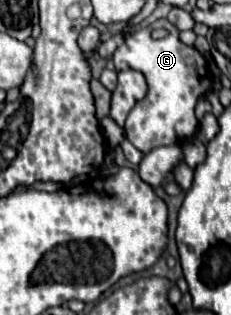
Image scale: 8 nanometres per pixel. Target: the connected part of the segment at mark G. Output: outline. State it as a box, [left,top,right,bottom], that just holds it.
[114,19,212,153]

